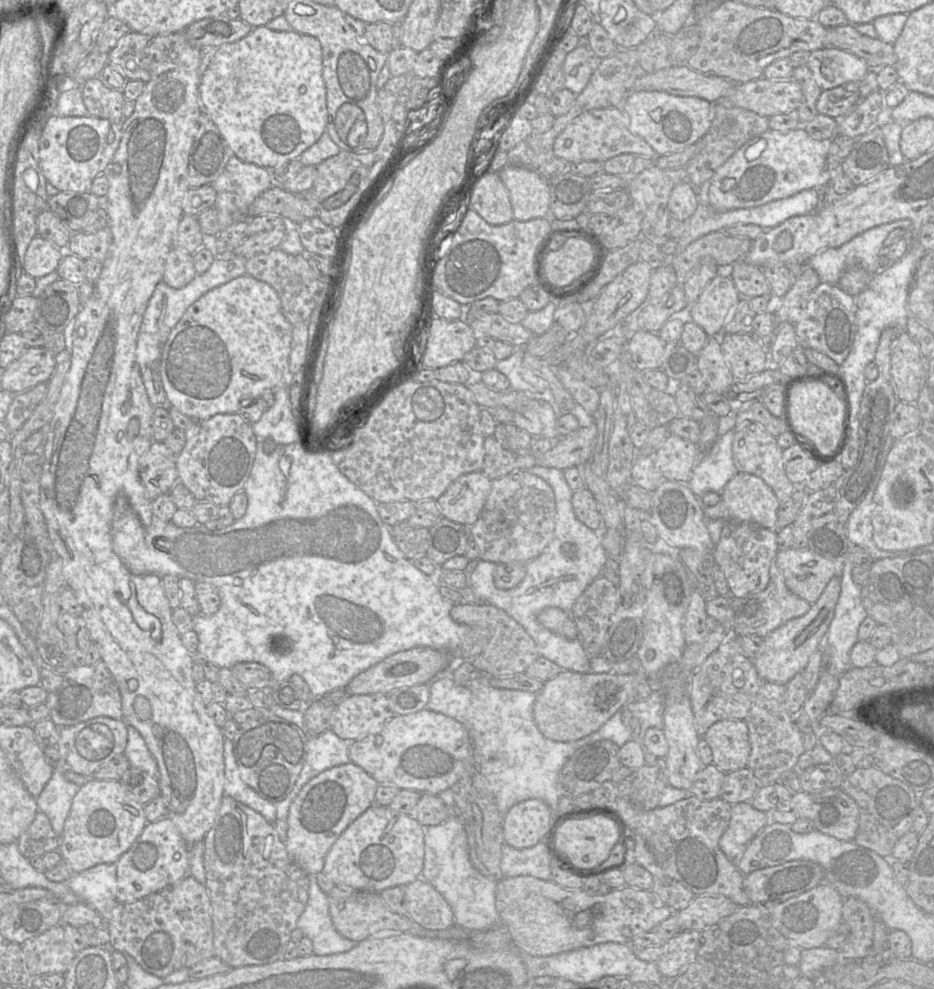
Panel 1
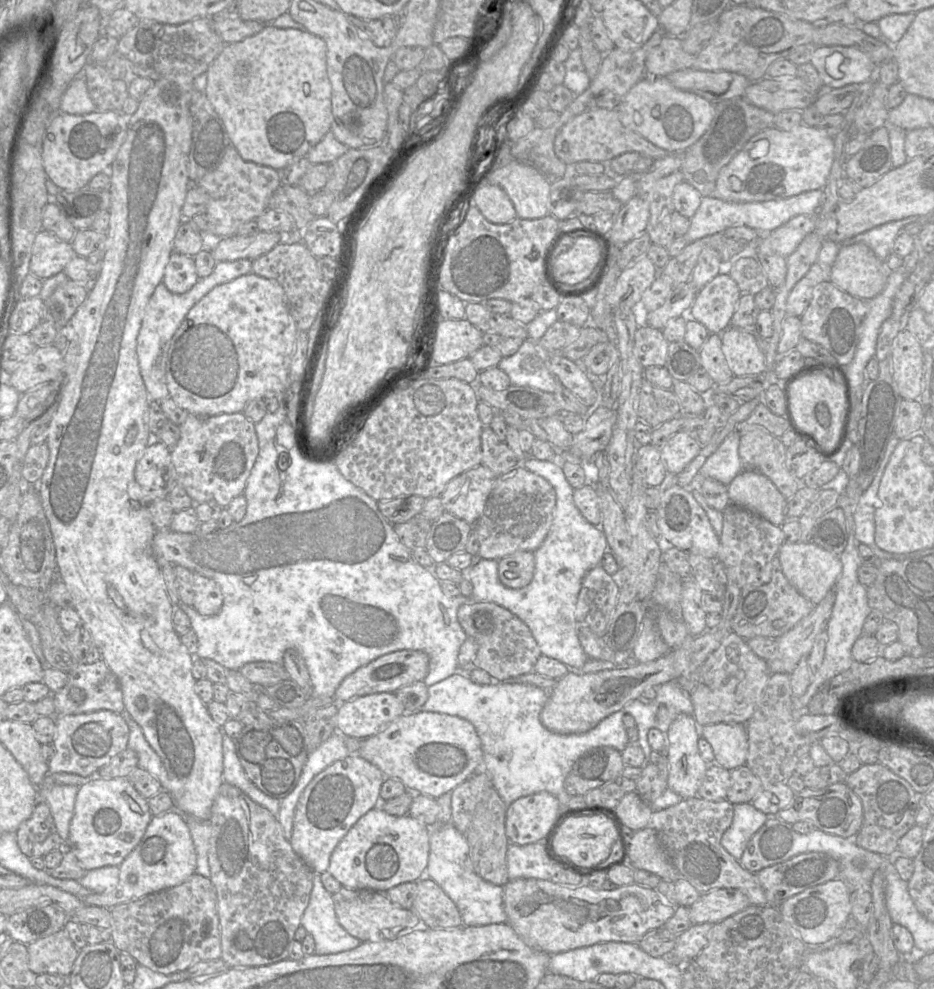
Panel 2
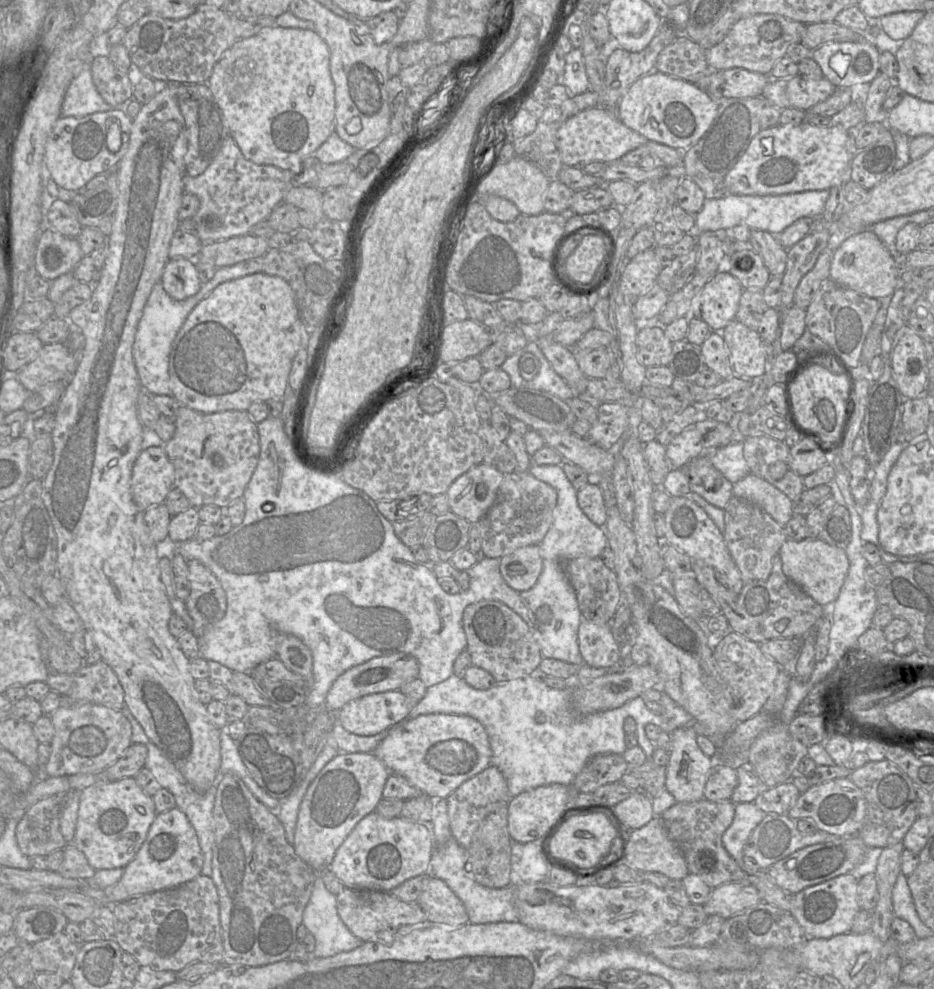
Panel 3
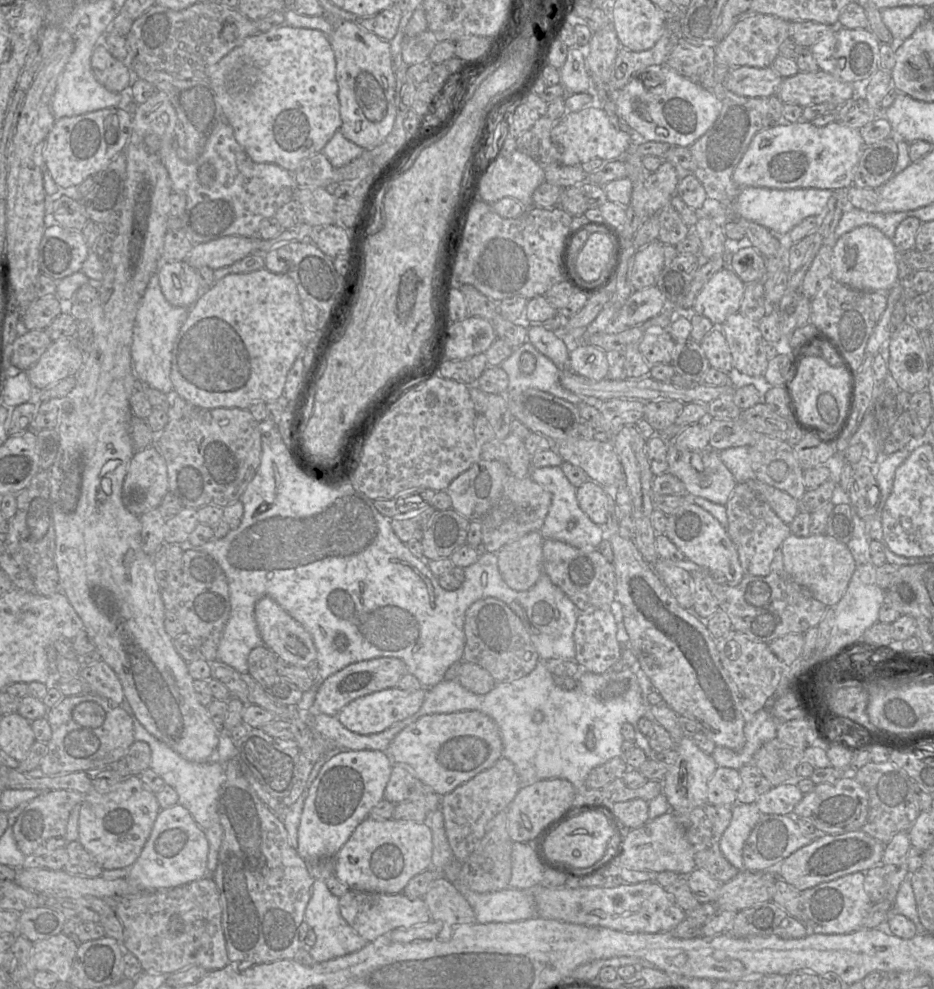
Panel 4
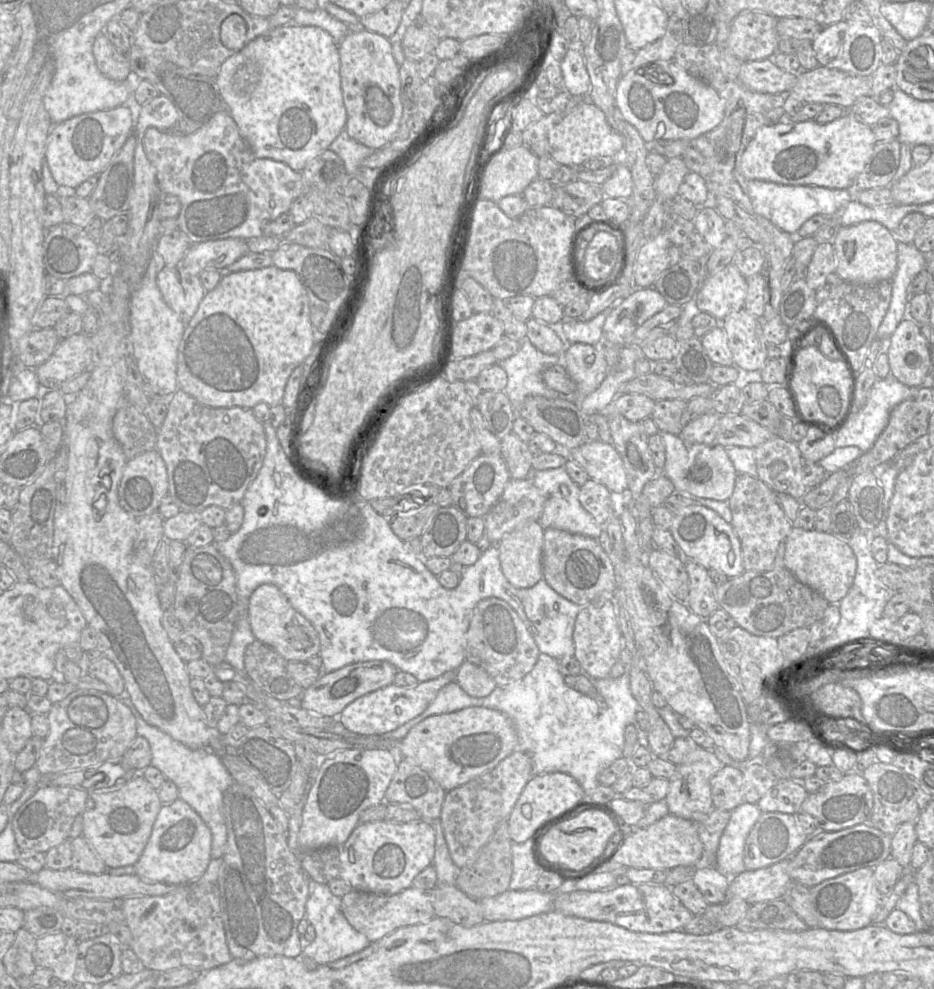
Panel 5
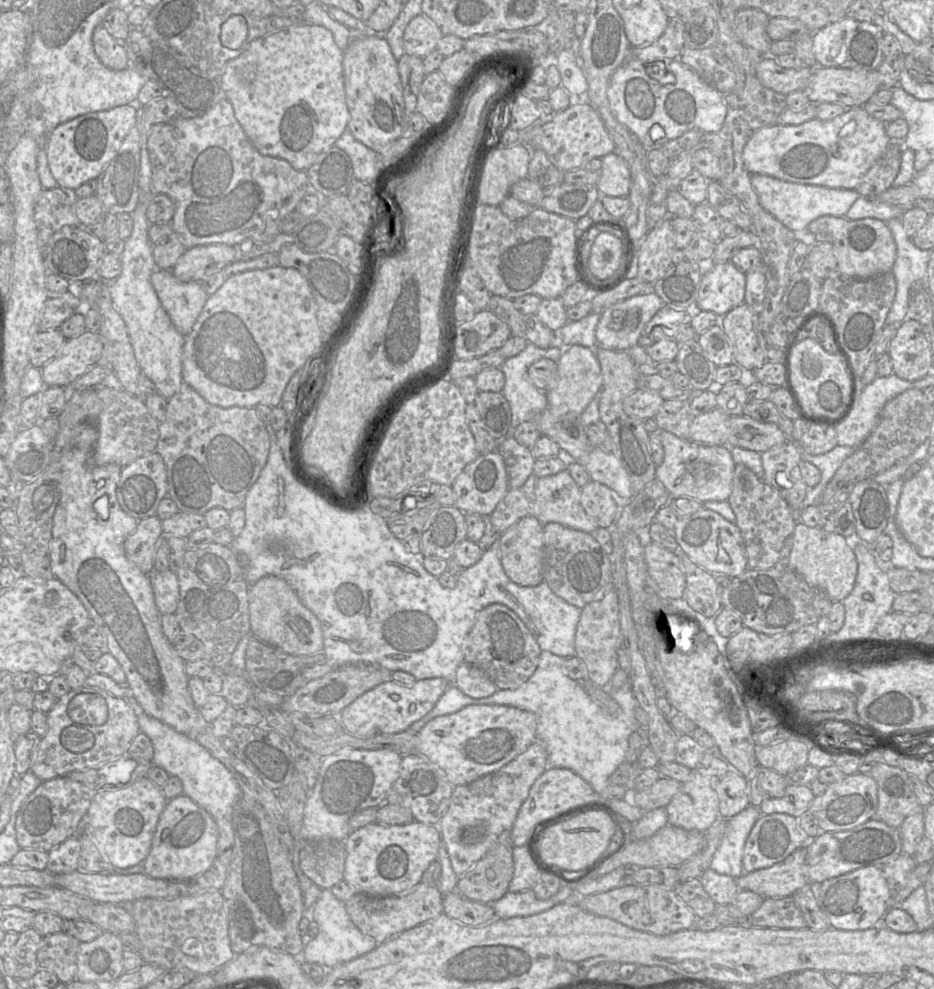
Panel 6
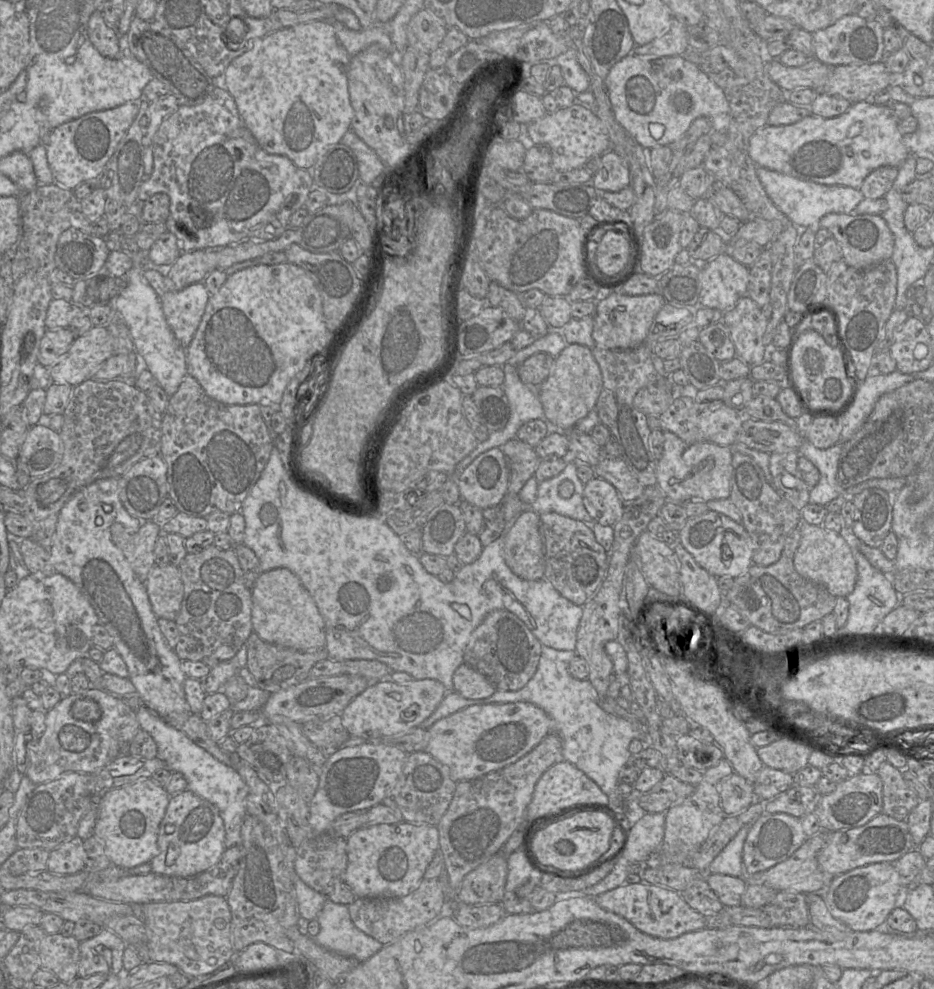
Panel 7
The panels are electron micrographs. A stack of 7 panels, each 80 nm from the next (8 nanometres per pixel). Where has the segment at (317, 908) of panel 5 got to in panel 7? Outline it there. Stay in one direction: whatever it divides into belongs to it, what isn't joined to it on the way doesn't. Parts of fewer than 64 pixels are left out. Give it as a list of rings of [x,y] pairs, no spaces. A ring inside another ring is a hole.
[[[327,898],[316,920],[320,931],[315,942],[327,950],[362,963],[383,948],[379,941],[353,924],[348,905],[334,903]]]

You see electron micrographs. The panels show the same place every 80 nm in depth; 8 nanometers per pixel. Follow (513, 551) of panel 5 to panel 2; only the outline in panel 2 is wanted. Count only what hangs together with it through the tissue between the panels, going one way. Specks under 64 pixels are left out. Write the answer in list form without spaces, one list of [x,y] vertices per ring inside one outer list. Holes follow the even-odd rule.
[[[517,551],[498,560],[501,583],[511,589],[527,586],[534,576],[535,555],[532,551]]]

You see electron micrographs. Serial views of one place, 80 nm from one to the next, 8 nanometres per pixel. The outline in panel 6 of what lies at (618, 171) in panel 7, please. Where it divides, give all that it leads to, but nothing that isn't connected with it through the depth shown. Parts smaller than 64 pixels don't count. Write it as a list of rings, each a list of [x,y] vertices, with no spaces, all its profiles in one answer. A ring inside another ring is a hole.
[[[614,152],[602,157],[601,161],[601,176],[596,184],[601,196],[628,196],[631,173],[626,161]]]

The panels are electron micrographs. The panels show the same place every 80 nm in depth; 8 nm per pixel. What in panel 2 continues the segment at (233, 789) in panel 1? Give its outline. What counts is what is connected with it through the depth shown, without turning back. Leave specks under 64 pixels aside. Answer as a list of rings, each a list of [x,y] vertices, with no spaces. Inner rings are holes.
[[[223,733],[223,781],[242,790],[257,804],[277,817],[281,800],[263,793],[247,777],[235,749],[235,741]]]

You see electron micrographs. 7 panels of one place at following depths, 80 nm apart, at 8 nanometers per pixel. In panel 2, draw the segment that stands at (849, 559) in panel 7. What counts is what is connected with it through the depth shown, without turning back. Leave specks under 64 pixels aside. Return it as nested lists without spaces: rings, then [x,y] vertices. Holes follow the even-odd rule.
[[[813,542],[783,543],[779,549],[778,557],[785,577],[814,605],[821,602],[833,589],[842,571],[839,555],[829,552]]]

